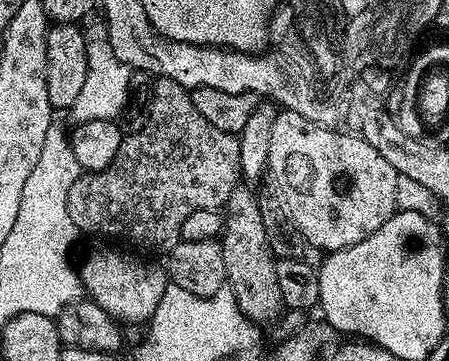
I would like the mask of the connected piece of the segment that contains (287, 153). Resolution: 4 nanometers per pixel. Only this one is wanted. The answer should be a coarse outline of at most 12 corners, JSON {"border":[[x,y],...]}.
{"border":[[278,112],[268,172],[317,249],[398,212],[399,175],[361,137]]}

